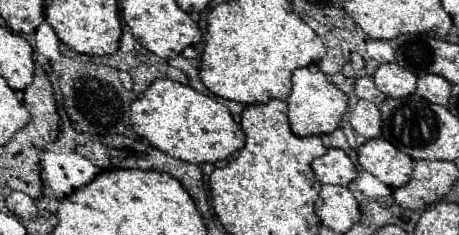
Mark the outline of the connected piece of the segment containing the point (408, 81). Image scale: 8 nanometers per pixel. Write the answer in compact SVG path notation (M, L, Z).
M385 63L375 71L373 81L387 97L405 97L415 91L417 77L397 63Z

